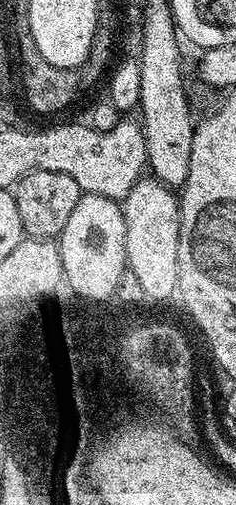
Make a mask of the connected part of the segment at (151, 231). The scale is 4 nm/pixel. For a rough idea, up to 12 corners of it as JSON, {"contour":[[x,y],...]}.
{"contour":[[154,177],[121,200],[127,269],[177,292],[179,201]]}

